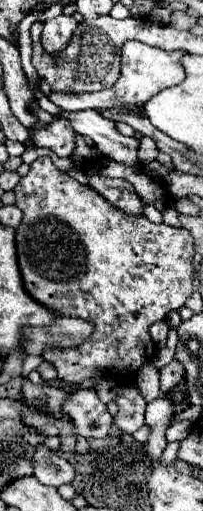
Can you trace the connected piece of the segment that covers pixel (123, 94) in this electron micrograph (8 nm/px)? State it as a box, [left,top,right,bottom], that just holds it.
[48,41,186,111]

